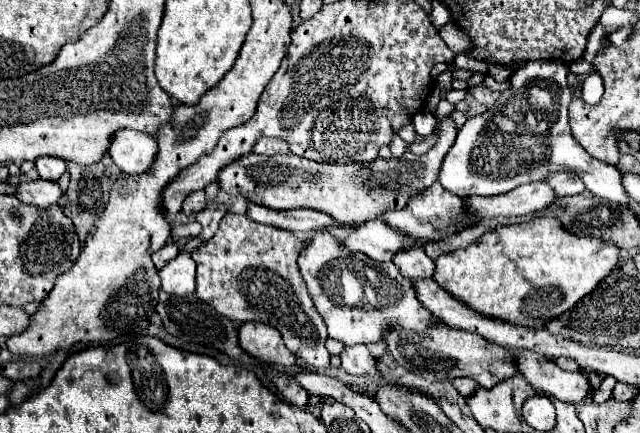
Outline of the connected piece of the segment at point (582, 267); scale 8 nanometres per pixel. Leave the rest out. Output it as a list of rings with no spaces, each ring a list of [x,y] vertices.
[[[540,216],[530,222],[500,226],[468,248],[442,254],[434,260],[434,280],[482,316],[528,328],[544,328],[546,322],[558,318],[590,294],[616,268],[618,254],[620,250],[612,244],[568,234],[556,218]]]

